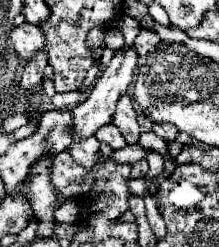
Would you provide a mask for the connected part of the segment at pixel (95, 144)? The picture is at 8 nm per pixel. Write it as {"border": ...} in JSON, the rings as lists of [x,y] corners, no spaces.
{"border":[[[95,137],[85,139],[83,143],[71,145],[69,151],[71,151],[73,159],[85,169],[91,169],[99,161],[99,141]]]}

